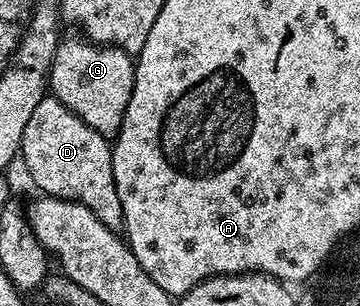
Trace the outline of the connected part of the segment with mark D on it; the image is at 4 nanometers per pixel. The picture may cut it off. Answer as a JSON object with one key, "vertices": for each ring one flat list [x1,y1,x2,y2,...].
{"vertices":[[46,96,39,100,39,104,35,104,35,112,31,112,27,128,23,128,19,158,20,161,25,161,25,170,29,173,29,178,41,189,39,191,42,195,78,202,89,208,107,228,116,232,124,227,123,204,119,204,119,192,115,188,113,147,110,139,95,132,95,128,83,124,81,117,71,112,71,108,64,106,58,98]]}

